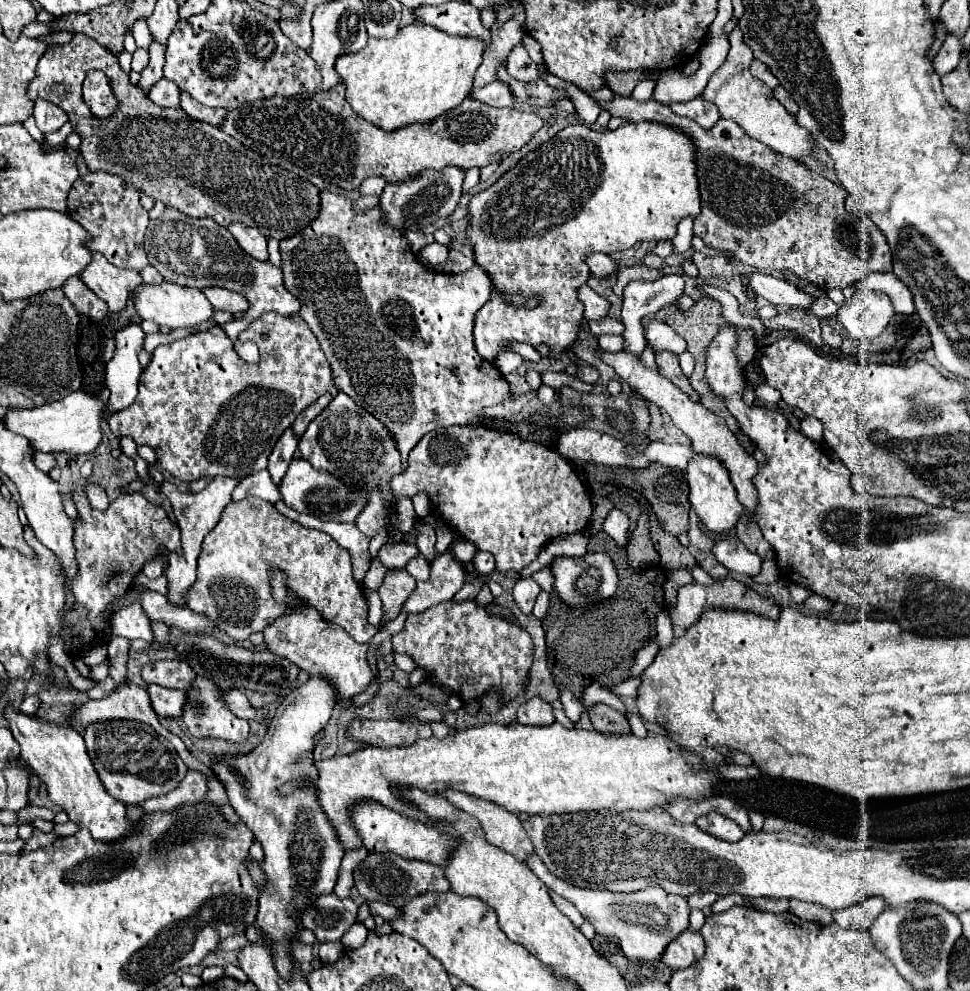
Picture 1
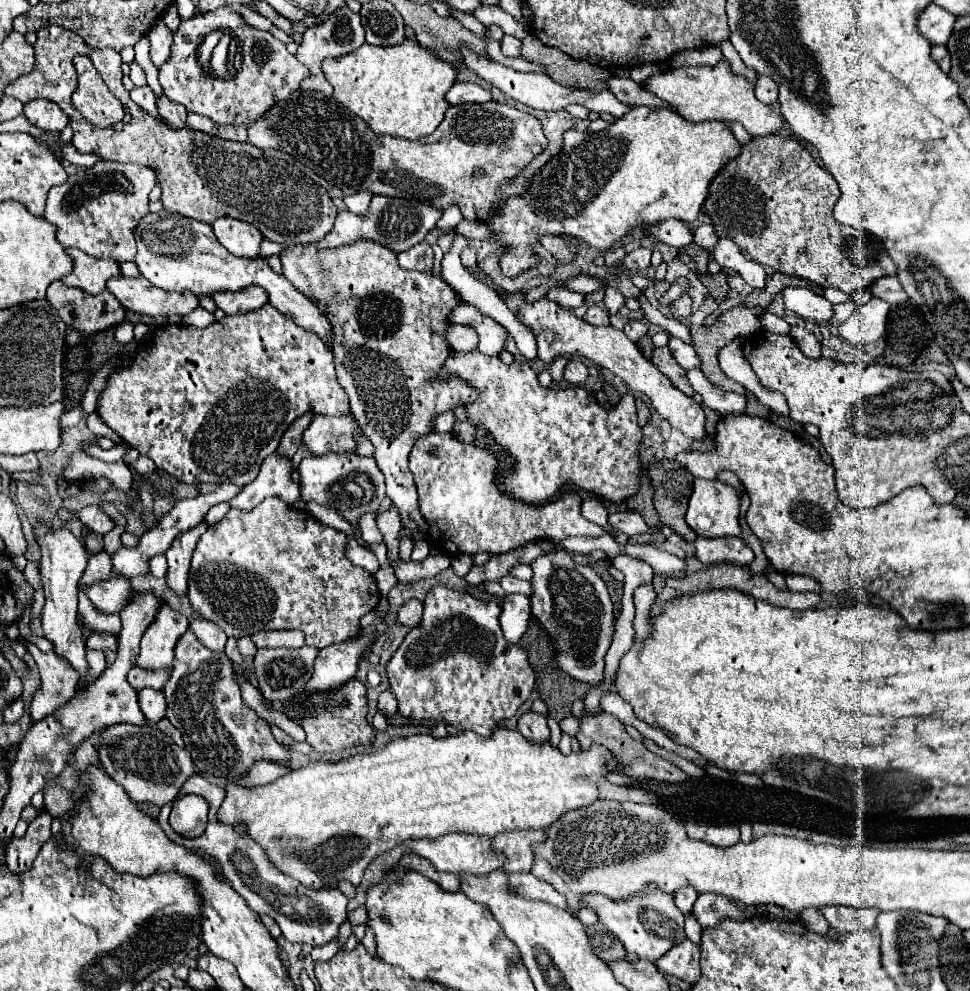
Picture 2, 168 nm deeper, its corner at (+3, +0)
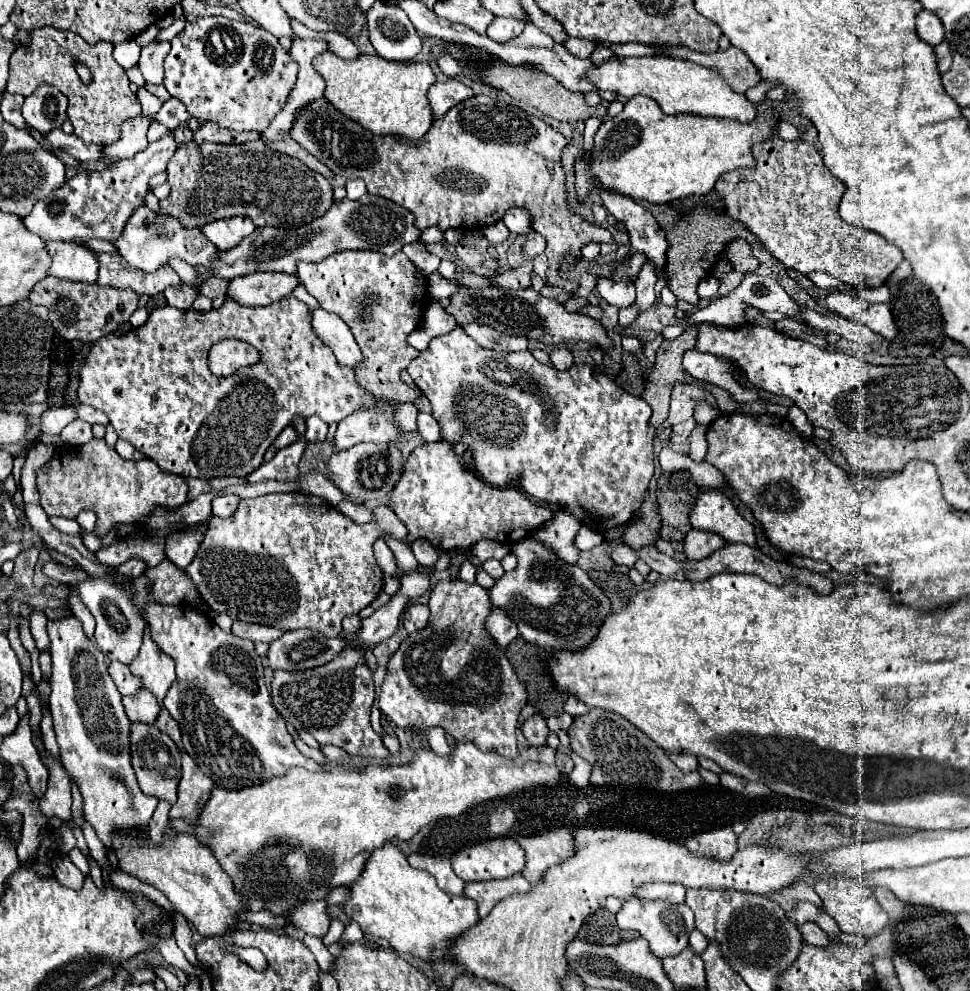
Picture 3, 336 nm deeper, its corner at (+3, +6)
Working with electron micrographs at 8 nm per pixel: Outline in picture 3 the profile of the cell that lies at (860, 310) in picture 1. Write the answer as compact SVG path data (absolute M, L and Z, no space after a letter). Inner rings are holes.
M874 304L874 306L870 306L868 310L856 314L854 320L864 322L868 328L876 330L876 332L878 332L880 336L884 336L886 340L894 340L896 334L898 334L888 304Z

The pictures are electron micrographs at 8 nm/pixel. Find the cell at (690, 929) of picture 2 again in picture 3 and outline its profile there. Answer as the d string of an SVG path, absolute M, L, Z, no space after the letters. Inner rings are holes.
M694 930L692 932L692 936L690 936L690 948L700 956L702 952L704 952L704 948L708 946L708 938L704 938L702 936L702 932L698 932L698 930Z

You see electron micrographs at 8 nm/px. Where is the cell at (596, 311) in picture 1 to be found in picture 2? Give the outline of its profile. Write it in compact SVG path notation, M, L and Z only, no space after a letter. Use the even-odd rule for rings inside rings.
M550 290L546 296L554 302L558 302L562 308L572 308L572 310L586 302L586 296L582 296L578 292L570 292L570 290Z

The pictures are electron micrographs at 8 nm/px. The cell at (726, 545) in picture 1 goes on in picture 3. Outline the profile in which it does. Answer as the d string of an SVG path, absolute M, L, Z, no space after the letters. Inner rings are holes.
M690 530L684 538L684 556L688 560L704 560L724 546L726 542L720 536L714 536L714 532Z

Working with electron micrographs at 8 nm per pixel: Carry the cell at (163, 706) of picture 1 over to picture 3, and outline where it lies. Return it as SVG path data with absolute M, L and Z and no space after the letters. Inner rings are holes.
M140 688L136 694L122 698L124 710L132 722L142 722L142 724L154 724L154 720L160 714L160 704L152 696L152 692L144 692Z

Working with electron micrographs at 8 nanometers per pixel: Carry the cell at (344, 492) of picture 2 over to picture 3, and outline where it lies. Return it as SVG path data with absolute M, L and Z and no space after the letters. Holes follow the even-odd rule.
M356 444L344 452L336 452L328 466L332 470L332 482L348 496L356 500L378 500L388 496L396 486L404 470L402 450L396 444Z

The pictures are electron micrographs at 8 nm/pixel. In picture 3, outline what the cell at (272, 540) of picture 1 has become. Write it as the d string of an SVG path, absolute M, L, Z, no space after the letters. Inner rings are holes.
M298 492L246 498L238 502L234 516L210 518L206 538L188 564L186 574L194 580L202 600L210 608L226 612L234 620L274 626L284 632L310 628L324 632L324 636L338 636L342 632L342 620L366 608L384 586L384 574L372 552L374 540L389 534L404 541L408 535L406 527L390 508L378 506L374 514L376 522L356 524L326 500Z

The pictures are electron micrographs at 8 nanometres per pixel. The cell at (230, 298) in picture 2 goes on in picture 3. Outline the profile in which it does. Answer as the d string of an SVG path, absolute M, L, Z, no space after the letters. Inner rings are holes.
M256 272L230 282L228 296L244 306L268 306L300 284L298 276L284 272Z

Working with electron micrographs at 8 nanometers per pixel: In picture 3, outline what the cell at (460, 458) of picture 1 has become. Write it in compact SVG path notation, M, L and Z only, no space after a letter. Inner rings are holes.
M440 440L418 446L406 460L404 474L386 502L386 506L408 528L404 540L408 546L418 538L428 540L438 550L470 548L478 540L510 544L532 534L552 518L548 508L532 504L518 486L494 488L474 472L464 470L452 448L452 444Z

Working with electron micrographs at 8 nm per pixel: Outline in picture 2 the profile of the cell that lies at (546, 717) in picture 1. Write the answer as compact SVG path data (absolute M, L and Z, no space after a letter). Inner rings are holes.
M524 712L520 718L518 718L518 730L532 738L532 742L546 742L550 738L550 728L546 724L546 716L538 714L538 712Z

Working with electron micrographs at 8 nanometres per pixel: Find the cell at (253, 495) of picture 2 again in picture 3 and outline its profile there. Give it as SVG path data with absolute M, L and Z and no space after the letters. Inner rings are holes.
M234 494L216 496L212 500L212 516L228 518L228 516L232 516L236 512L236 504L238 504L238 496L234 496Z

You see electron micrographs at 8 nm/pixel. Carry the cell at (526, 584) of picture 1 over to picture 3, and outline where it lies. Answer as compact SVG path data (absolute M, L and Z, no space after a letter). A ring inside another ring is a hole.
M490 612L490 616L486 618L486 634L500 648L506 648L518 636L518 628L516 628L516 622L504 616L504 612Z

